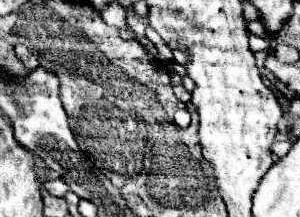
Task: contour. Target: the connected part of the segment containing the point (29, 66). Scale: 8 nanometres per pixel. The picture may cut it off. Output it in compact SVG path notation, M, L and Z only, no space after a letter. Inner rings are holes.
M16 46L16 56L20 58L20 62L26 66L26 70L34 70L34 68L38 68L38 58L26 48L26 46Z

